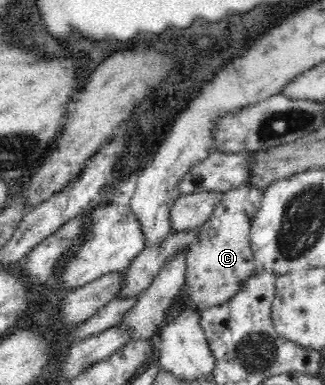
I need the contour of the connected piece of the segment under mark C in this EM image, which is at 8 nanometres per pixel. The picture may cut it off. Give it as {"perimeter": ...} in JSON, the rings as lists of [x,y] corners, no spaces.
{"perimeter":[[[240,184],[222,193],[214,212],[202,224],[201,233],[187,252],[185,289],[191,305],[199,312],[226,304],[236,292],[240,292],[245,280],[255,271],[254,253],[250,248],[250,230],[258,214],[263,190],[256,186]]]}

